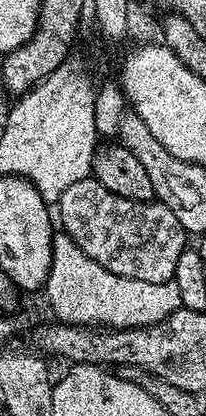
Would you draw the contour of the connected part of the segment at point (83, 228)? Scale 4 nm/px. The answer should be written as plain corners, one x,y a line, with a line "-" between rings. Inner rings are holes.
87,176
80,182
70,184
57,202
57,221
63,224
62,232
93,259
93,263
101,263
105,271
113,271
113,275
121,275
129,279
141,279
141,283
165,283
174,281
177,261
181,259
184,249
189,245
189,234
181,227
177,215
169,211
159,201
134,201
121,199
121,195
113,195
109,187
101,187
94,176

